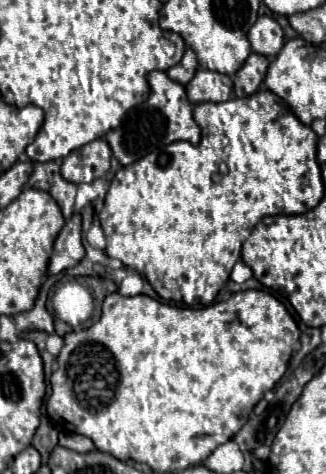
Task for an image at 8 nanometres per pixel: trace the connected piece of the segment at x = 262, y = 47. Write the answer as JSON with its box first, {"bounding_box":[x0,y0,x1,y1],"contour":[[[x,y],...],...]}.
{"bounding_box":[248,16,284,58],"contour":[[[270,16],[258,18],[258,22],[248,32],[248,40],[252,44],[252,50],[266,58],[274,58],[282,50],[282,44],[284,44],[282,28]]]}

